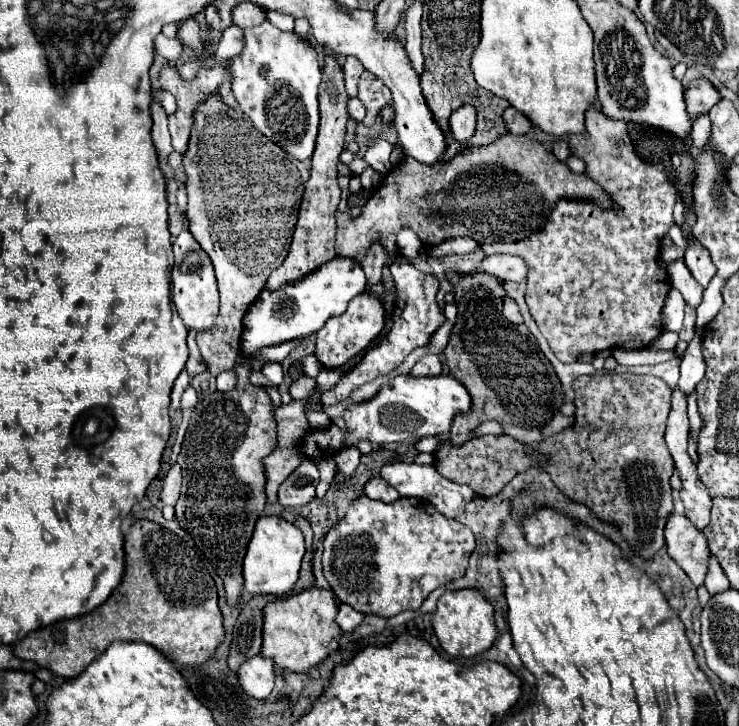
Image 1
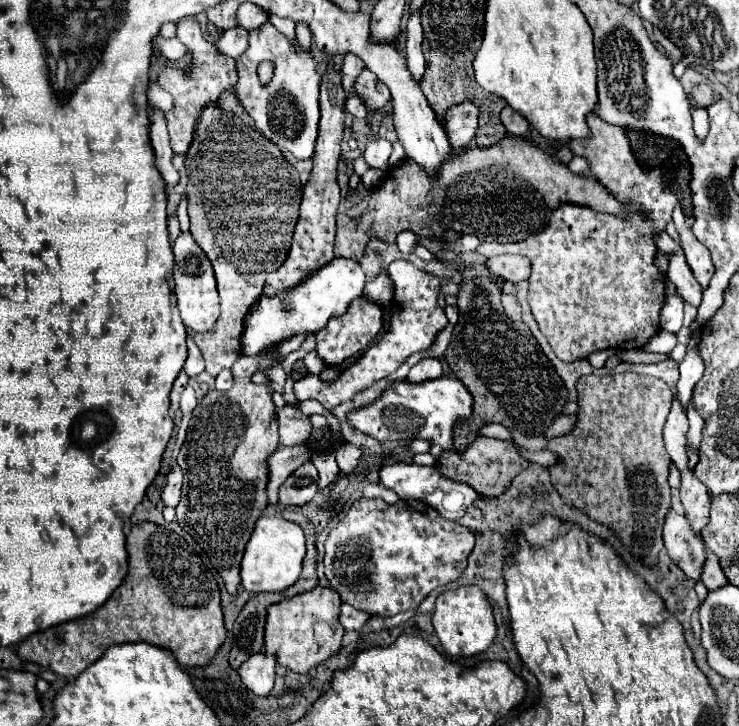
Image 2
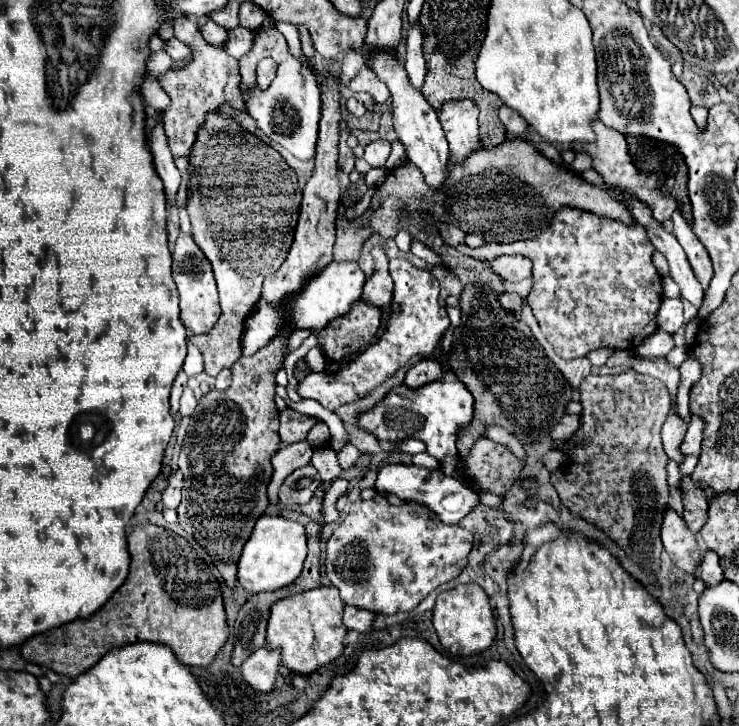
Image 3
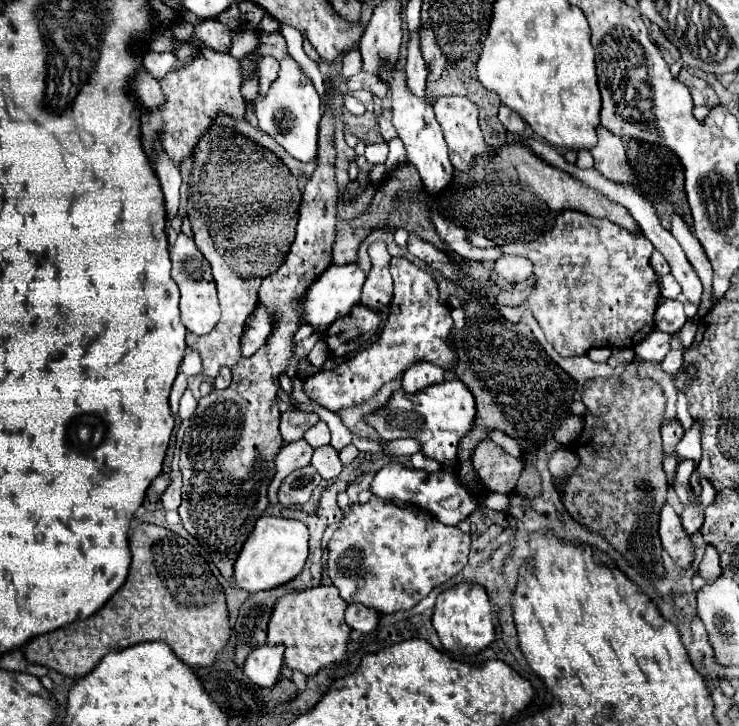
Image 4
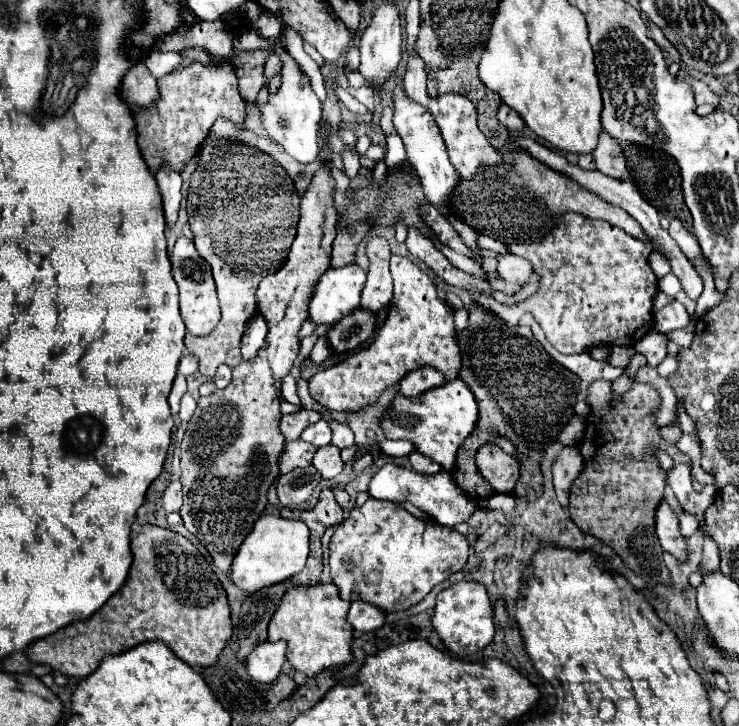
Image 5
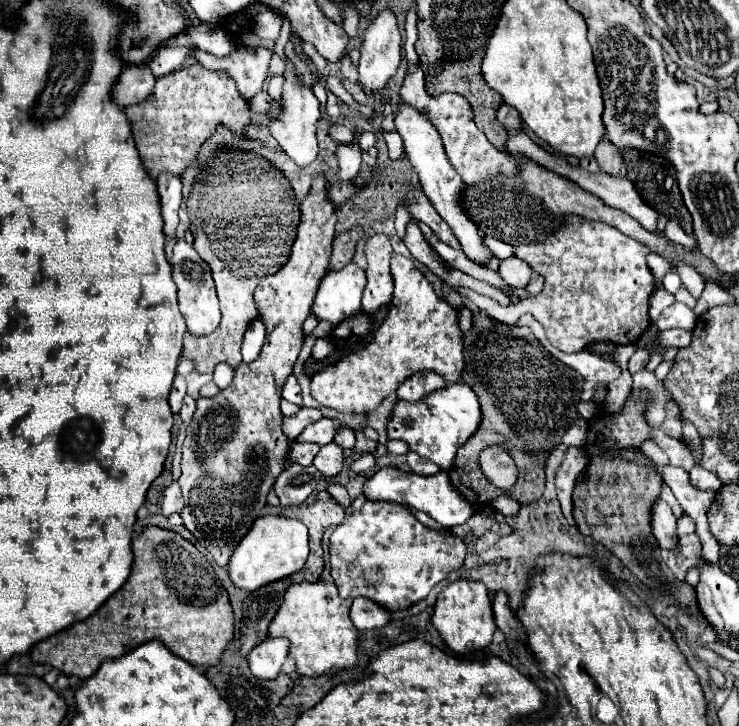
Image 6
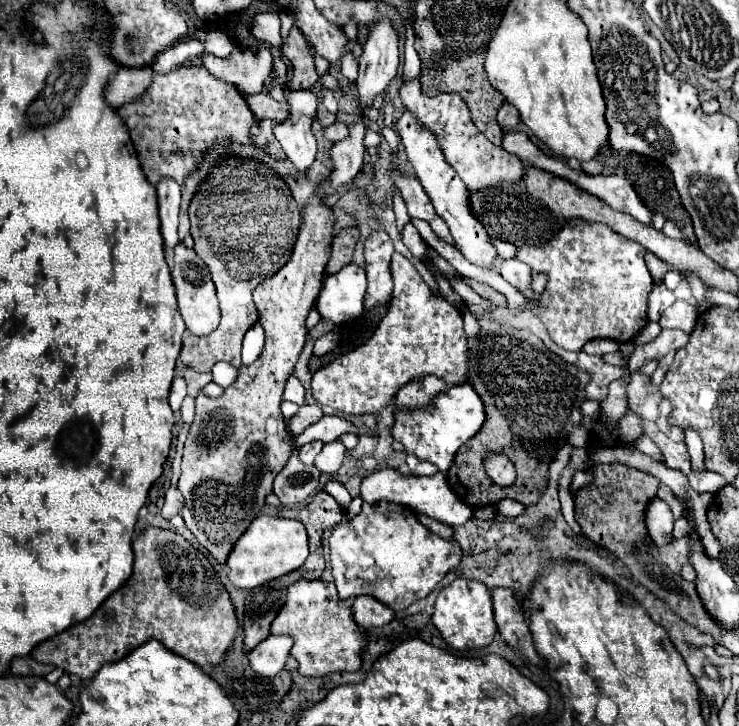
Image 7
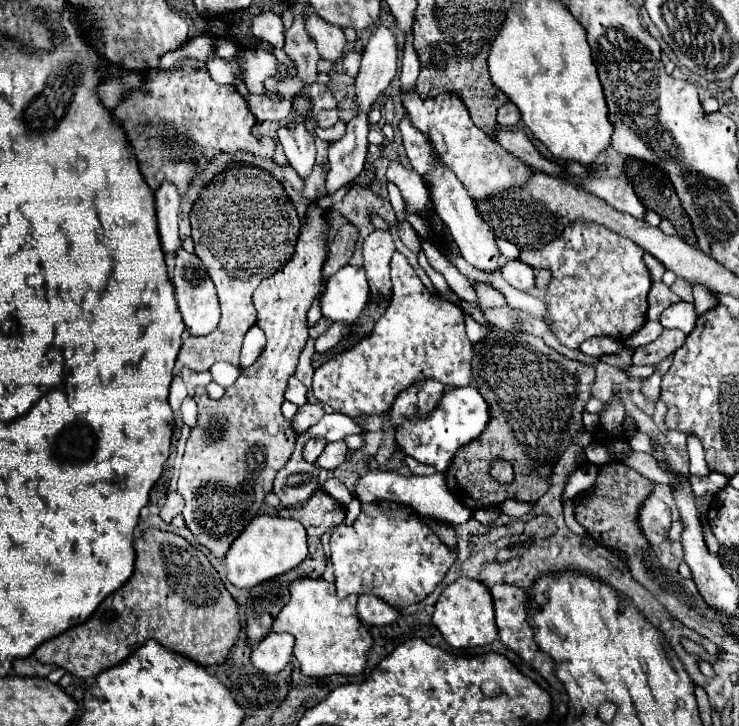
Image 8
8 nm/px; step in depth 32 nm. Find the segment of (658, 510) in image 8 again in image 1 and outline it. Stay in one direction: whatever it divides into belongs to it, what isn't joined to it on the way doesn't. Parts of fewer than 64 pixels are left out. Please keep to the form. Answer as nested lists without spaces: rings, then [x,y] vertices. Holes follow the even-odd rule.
[[[672,514],[668,516],[664,536],[668,554],[690,576],[696,588],[702,586],[710,562],[710,550],[704,532],[698,530],[686,516]]]

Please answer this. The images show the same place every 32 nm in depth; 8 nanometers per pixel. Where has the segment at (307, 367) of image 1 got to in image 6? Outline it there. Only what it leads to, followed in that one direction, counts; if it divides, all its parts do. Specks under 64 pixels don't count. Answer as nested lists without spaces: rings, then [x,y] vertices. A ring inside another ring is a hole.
[[[326,336],[326,338],[318,338],[316,344],[314,344],[314,348],[312,348],[312,358],[320,362],[320,360],[324,360],[334,348],[336,348],[336,346],[332,344],[332,338],[330,338],[330,336]]]

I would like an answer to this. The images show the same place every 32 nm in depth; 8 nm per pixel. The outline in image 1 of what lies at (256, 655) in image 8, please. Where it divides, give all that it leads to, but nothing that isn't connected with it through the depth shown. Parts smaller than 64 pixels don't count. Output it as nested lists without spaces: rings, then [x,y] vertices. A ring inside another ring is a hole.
[[[254,656],[238,670],[238,682],[246,696],[254,700],[266,700],[274,688],[274,664],[262,656]]]

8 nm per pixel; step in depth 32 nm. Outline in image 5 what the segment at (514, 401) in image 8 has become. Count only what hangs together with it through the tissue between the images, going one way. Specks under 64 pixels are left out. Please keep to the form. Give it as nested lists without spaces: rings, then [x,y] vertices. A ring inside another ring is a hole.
[[[472,306],[468,310],[468,328],[464,328],[458,334],[458,348],[460,348],[460,354],[462,354],[462,366],[460,366],[458,376],[460,376],[462,382],[468,384],[468,388],[476,396],[478,422],[476,422],[476,428],[472,430],[472,434],[458,448],[456,468],[452,470],[452,476],[454,476],[456,484],[472,498],[492,496],[492,488],[488,488],[488,484],[484,484],[484,478],[480,476],[480,472],[474,464],[474,456],[476,456],[476,448],[480,448],[480,444],[492,442],[496,434],[502,434],[502,436],[510,438],[516,444],[516,448],[518,448],[516,458],[522,464],[520,480],[516,482],[514,496],[516,498],[526,498],[526,500],[540,496],[542,494],[542,474],[540,474],[538,462],[540,462],[540,456],[546,450],[546,446],[552,440],[556,440],[562,426],[574,416],[572,406],[576,402],[576,392],[578,392],[578,386],[580,386],[578,376],[574,376],[572,372],[562,368],[558,362],[554,362],[548,356],[548,352],[540,346],[540,342],[534,338],[530,328],[524,328],[524,332],[522,332],[520,326],[510,328],[504,320],[500,320],[496,314],[492,314],[490,310],[486,310],[482,306]]]

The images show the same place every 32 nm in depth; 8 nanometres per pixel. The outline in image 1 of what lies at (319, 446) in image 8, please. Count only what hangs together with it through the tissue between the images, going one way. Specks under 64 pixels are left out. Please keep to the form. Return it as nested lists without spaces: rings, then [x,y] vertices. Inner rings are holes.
[[[276,448],[270,456],[264,460],[264,470],[266,470],[266,496],[268,502],[276,502],[276,492],[278,486],[292,474],[294,468],[300,464],[300,456],[296,456],[296,448],[286,448],[280,450]]]

